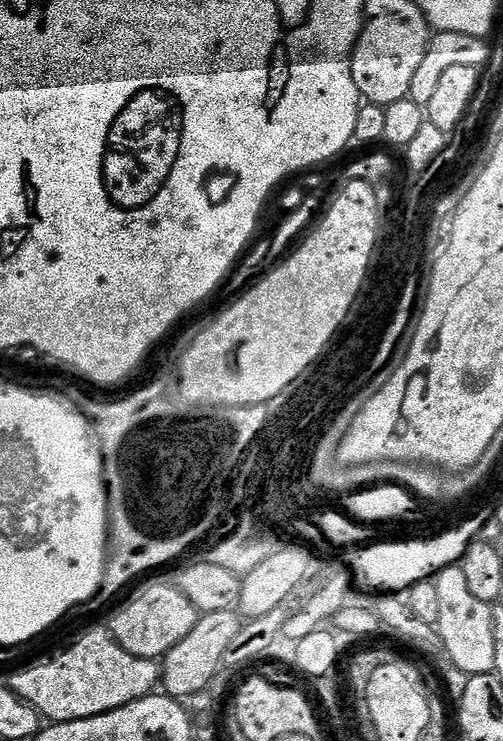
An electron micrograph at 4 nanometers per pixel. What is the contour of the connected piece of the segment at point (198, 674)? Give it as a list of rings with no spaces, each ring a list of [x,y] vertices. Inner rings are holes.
[[[232,608],[203,613],[197,619],[194,630],[190,630],[190,634],[186,634],[186,638],[182,638],[182,642],[178,642],[178,646],[174,646],[162,658],[163,691],[173,698],[189,698],[207,689],[216,671],[224,664],[230,642],[234,642],[244,623],[240,612]]]

